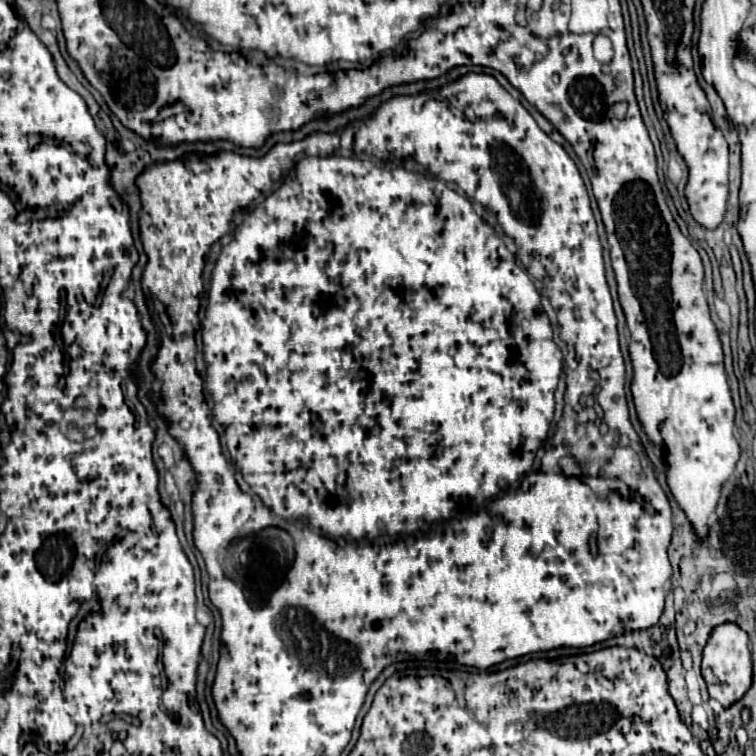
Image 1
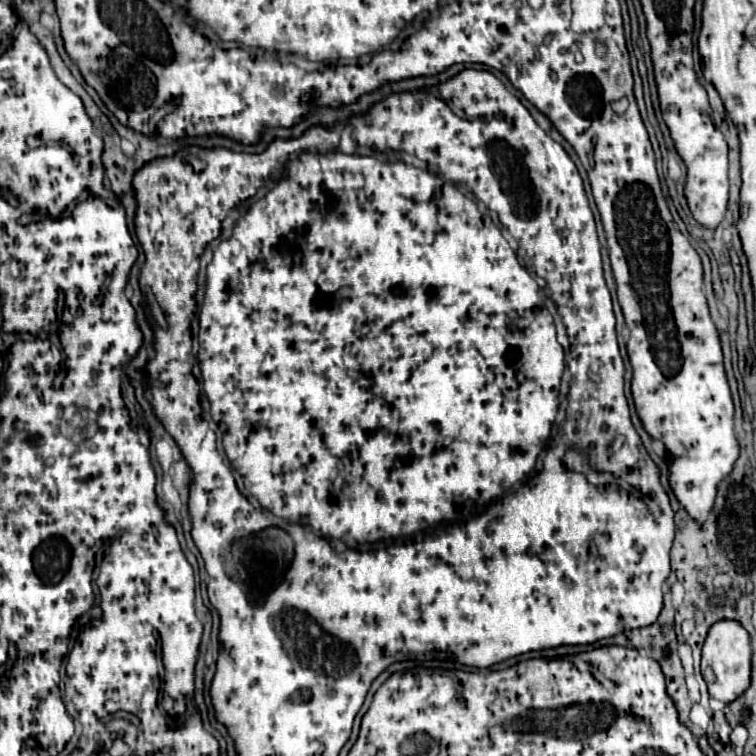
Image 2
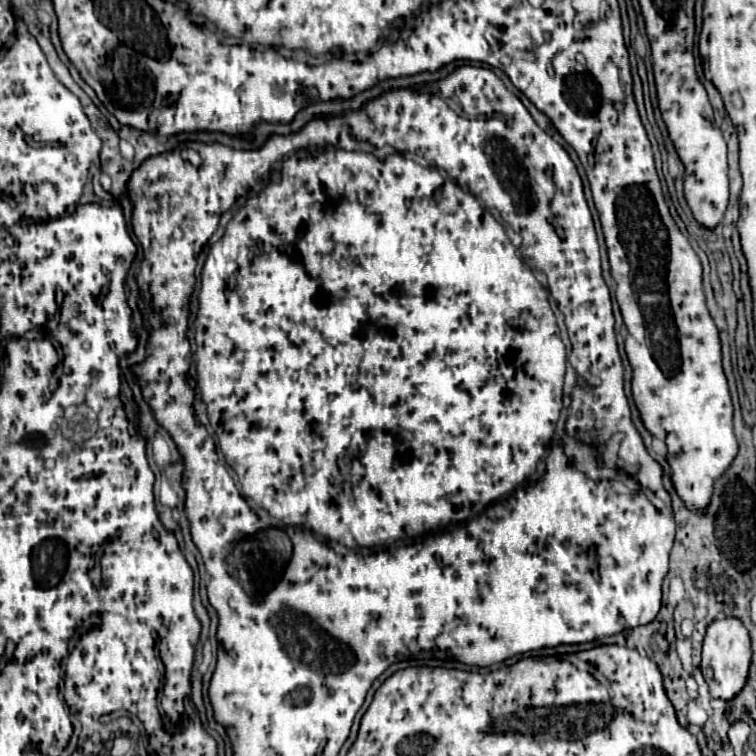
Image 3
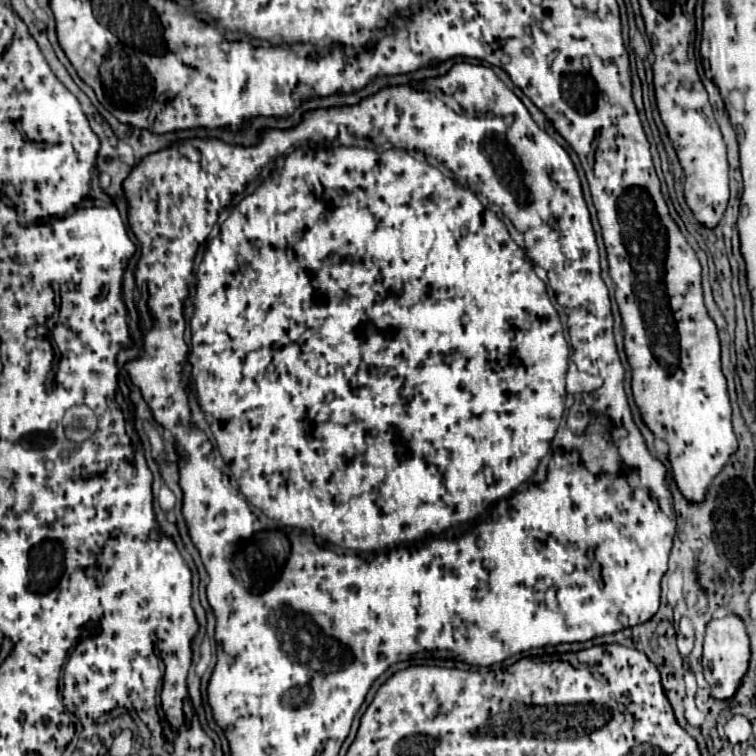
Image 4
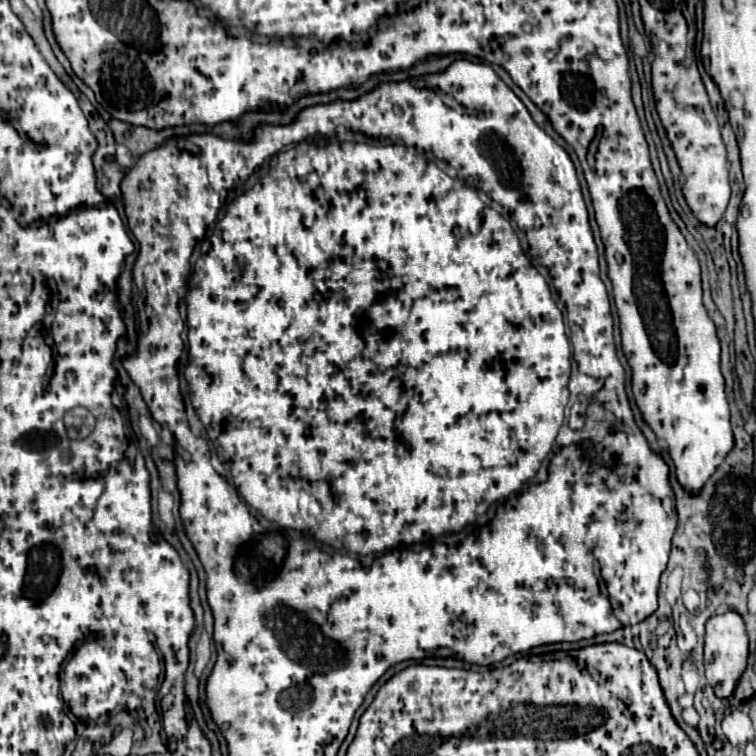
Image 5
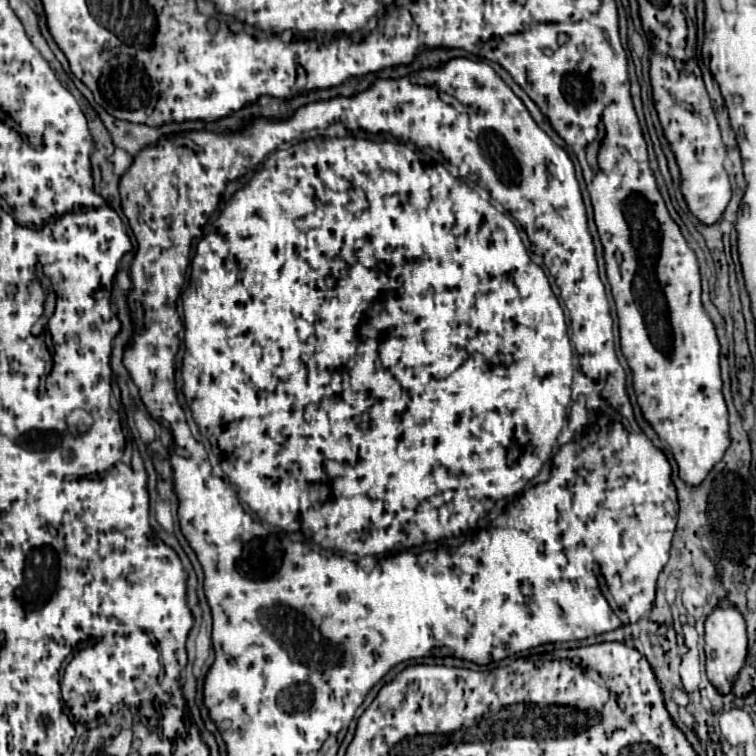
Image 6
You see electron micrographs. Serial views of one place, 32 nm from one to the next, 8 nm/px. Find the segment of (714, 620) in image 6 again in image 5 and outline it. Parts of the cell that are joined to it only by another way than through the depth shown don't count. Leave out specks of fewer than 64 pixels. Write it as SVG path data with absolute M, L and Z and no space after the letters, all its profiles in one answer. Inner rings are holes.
M726 612L722 616L712 616L706 622L706 642L704 642L704 668L706 680L718 698L728 698L734 694L742 672L748 666L748 634L744 620L736 612Z

